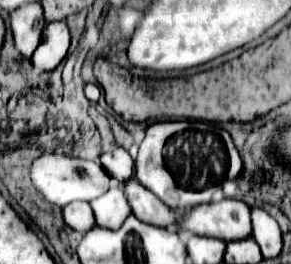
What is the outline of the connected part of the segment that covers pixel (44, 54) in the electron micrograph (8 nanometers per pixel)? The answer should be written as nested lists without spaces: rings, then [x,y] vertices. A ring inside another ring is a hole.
[[[65,20],[47,24],[41,36],[41,44],[31,56],[33,66],[39,70],[55,70],[57,64],[65,58],[69,44],[71,44],[71,34]]]

